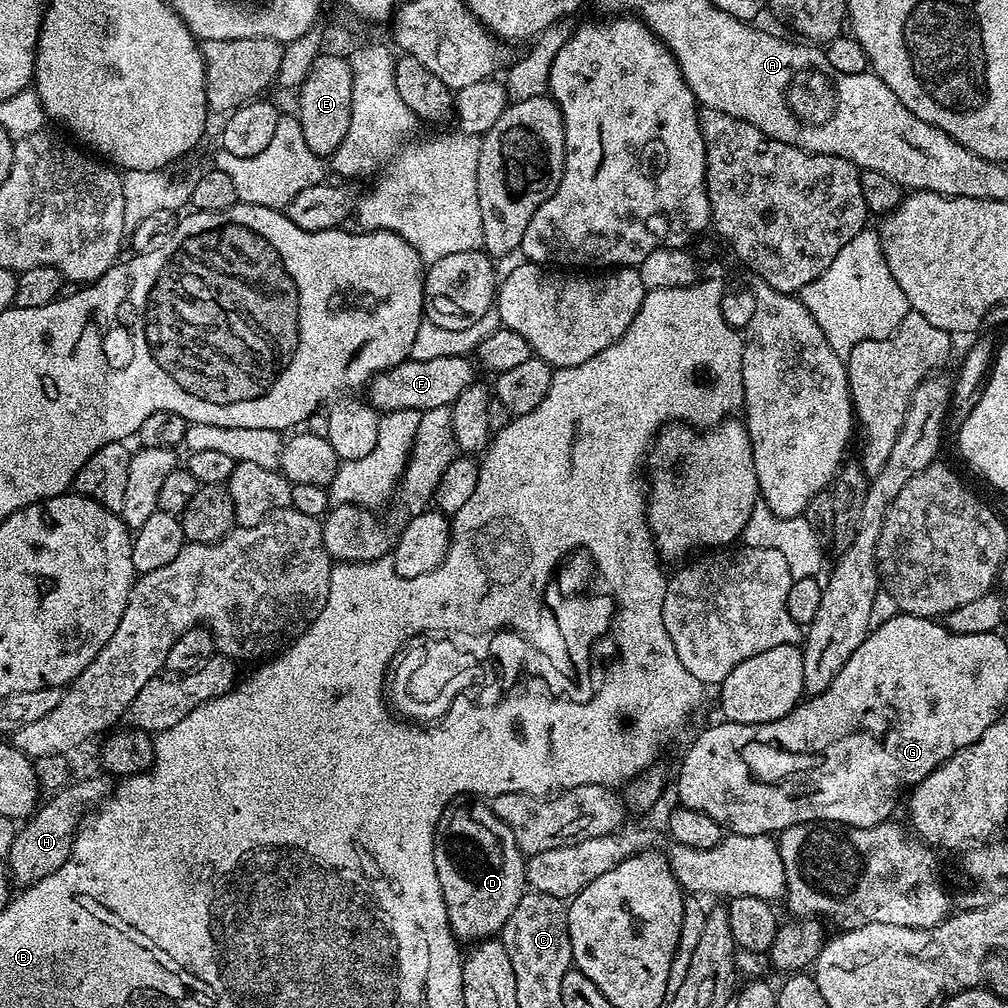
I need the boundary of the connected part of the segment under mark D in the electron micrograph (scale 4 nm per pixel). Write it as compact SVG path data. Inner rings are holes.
M454 798L444 807L442 814L438 818L436 837L434 838L434 870L438 870L438 886L442 886L446 922L452 927L452 934L457 941L463 942L463 940L468 940L467 942L479 942L495 937L502 932L503 924L510 918L510 914L514 911L514 906L518 905L519 900L526 893L526 881L524 879L525 863L526 857L521 852L518 842L514 842L514 834L510 834L510 826L506 826L506 822L502 822L502 818L498 818L491 806L485 803L483 799Z

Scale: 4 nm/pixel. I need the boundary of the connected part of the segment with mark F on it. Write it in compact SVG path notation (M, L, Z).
M467 355L427 359L416 361L407 359L390 370L380 372L372 377L366 385L367 403L376 409L377 413L393 412L394 410L434 410L434 406L451 406L477 379L477 369L472 369L473 361Z

